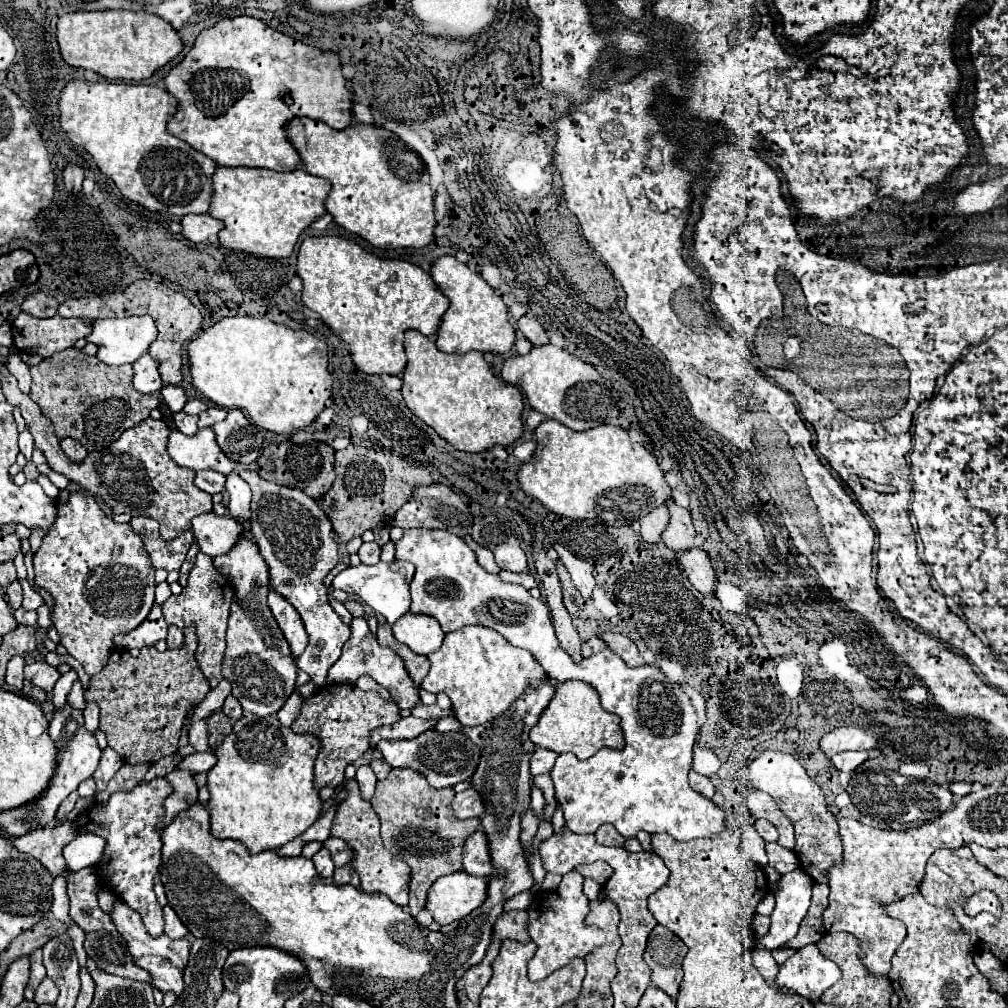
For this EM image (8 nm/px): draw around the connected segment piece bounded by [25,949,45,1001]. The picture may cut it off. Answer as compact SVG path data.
M41 949L33 951L33 965L31 965L31 979L29 979L29 985L25 989L25 999L27 1001L33 1001L33 995L35 995L35 989L39 987L39 983L43 981L45 973L43 973L43 963L41 963Z

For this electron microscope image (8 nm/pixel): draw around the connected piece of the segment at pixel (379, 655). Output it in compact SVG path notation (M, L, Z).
M353 619L351 621L351 637L343 646L342 654L337 659L337 663L329 669L327 675L327 685L355 684L355 679L359 675L369 675L373 677L381 687L385 687L393 701L399 705L399 709L413 709L419 703L419 687L413 683L409 677L403 659L389 647L381 647L377 643L377 637L369 631L365 619Z

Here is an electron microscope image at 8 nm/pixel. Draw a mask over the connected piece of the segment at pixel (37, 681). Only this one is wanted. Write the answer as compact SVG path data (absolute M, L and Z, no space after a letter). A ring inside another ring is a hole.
M29 663L25 667L25 679L29 679L33 685L41 687L45 693L51 693L55 687L55 681L61 677L61 673L51 667L49 663Z

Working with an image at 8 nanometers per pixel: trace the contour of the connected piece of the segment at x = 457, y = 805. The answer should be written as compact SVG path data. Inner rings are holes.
M467 789L463 793L457 793L453 799L453 811L459 819L469 817L481 817L485 813L485 805L481 795L475 789Z

